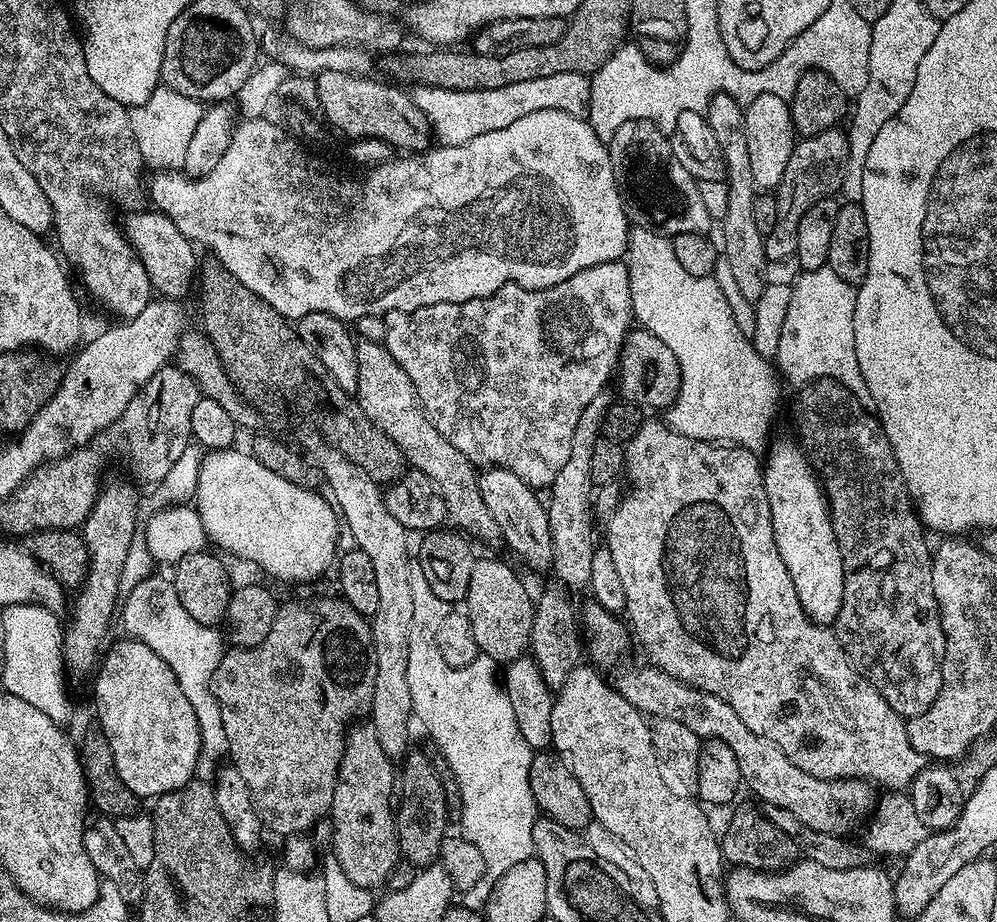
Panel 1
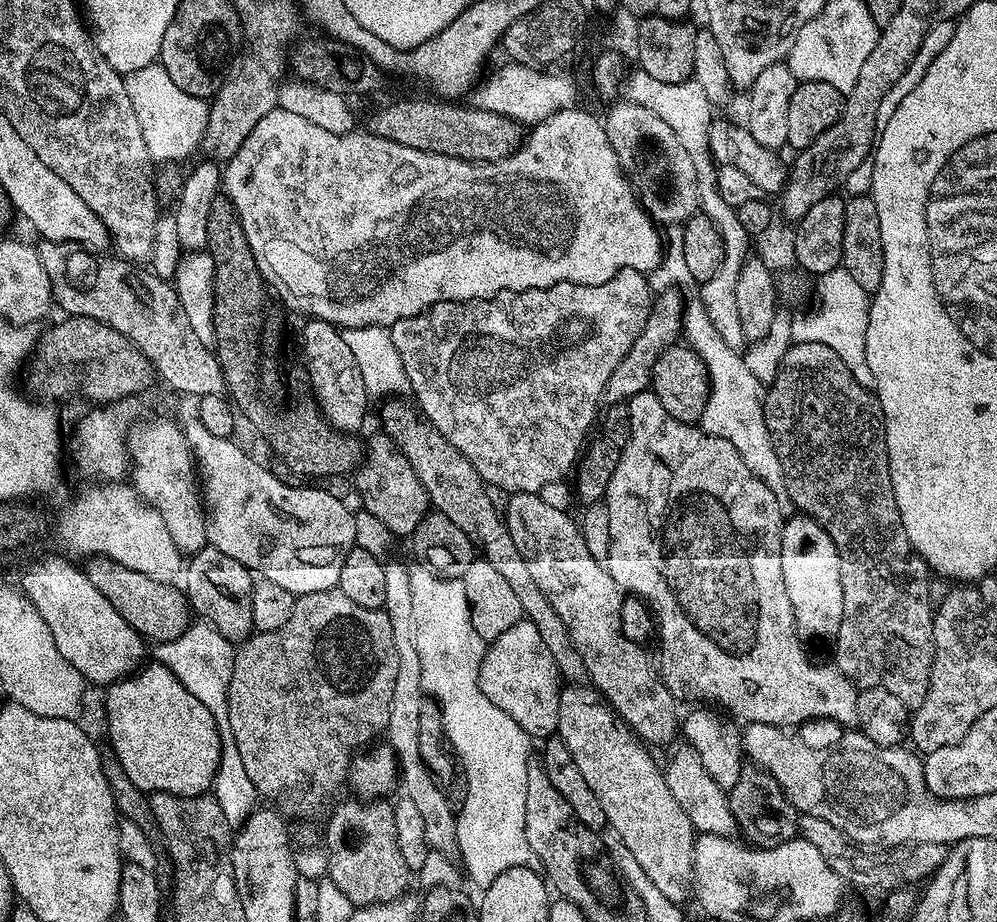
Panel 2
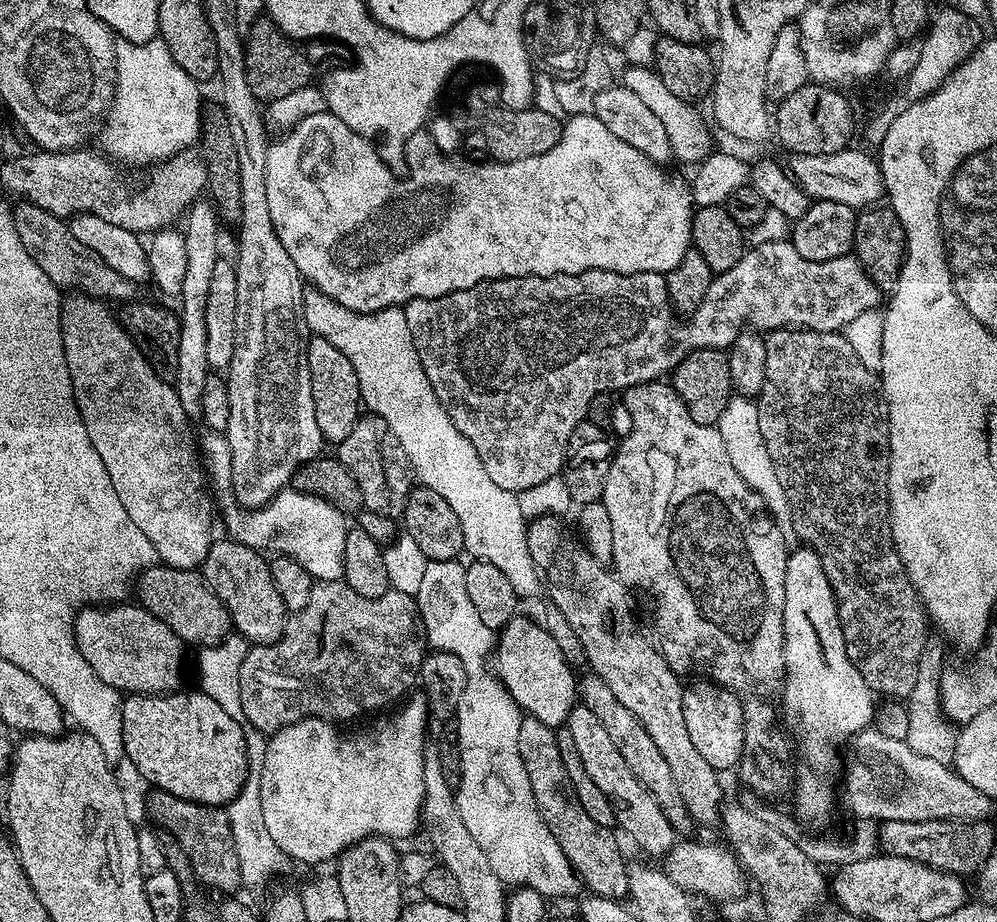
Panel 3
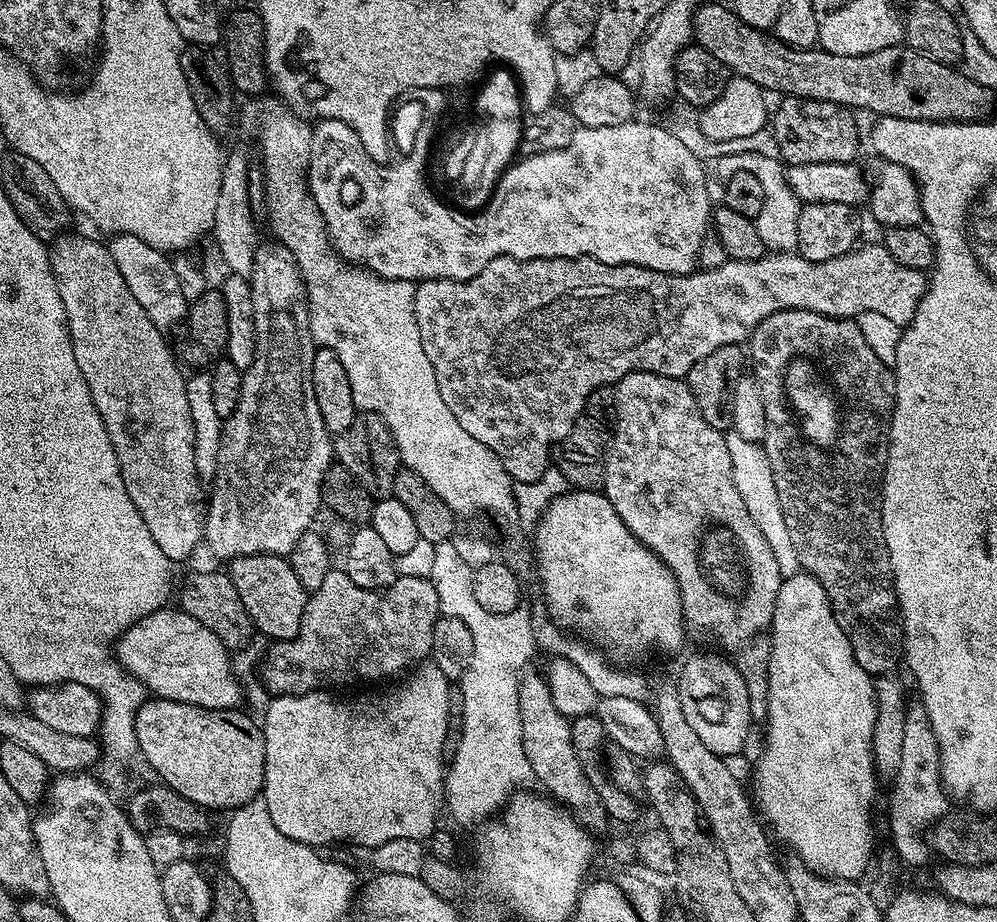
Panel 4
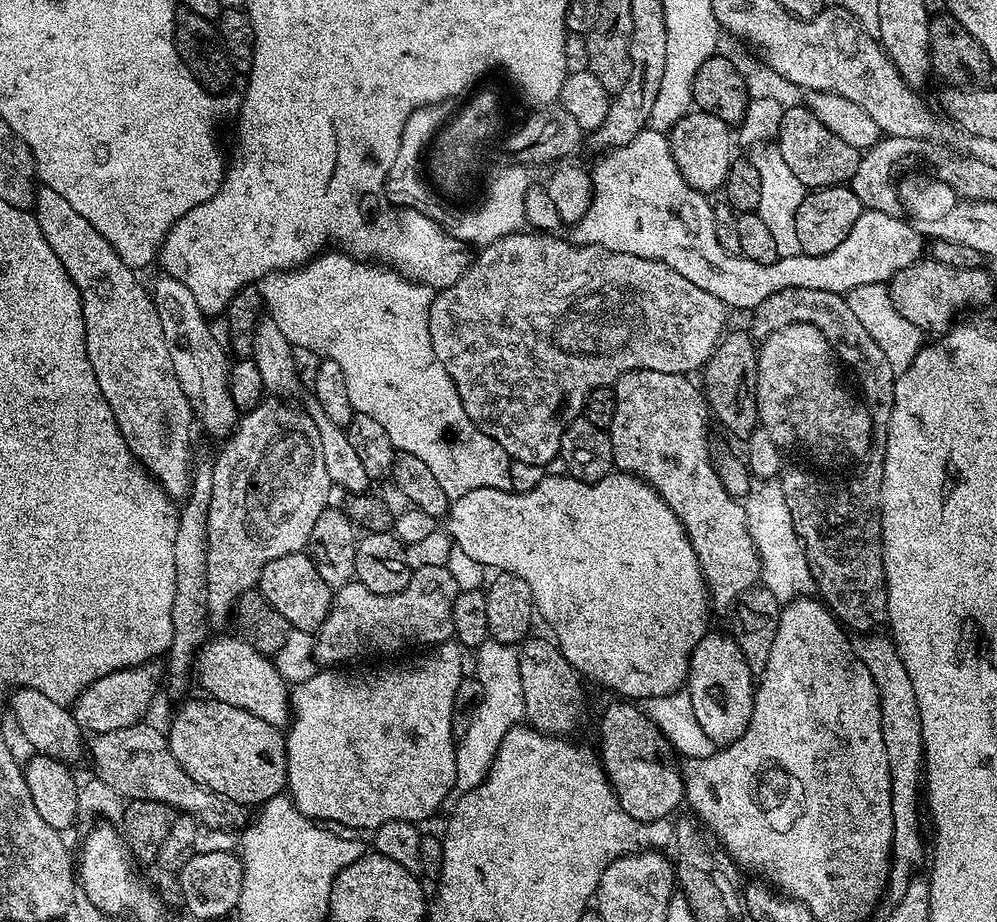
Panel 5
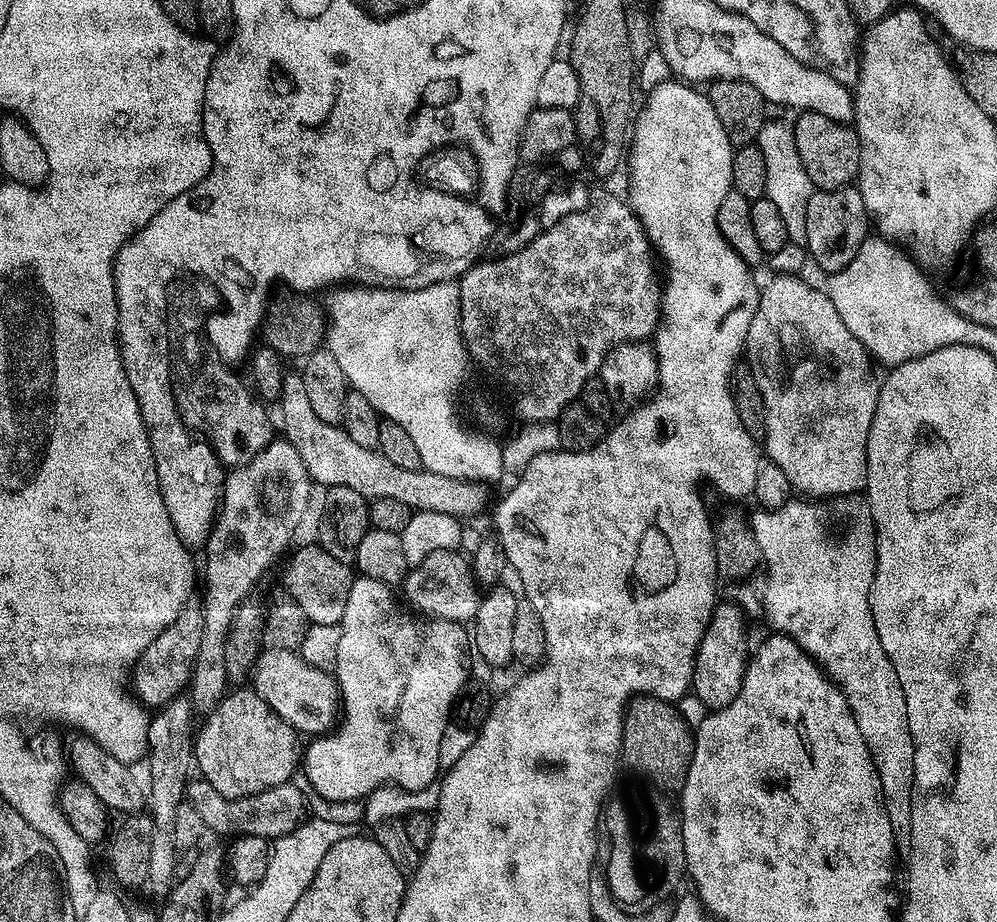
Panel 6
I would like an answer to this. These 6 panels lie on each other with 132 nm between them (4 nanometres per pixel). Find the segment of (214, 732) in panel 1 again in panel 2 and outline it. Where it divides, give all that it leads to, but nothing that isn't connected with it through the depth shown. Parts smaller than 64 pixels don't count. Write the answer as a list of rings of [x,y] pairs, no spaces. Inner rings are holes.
[[[198,620],[188,625],[178,638],[159,643],[156,649],[158,649],[155,656],[157,661],[167,666],[186,690],[202,702],[214,716],[220,736],[220,756],[212,795],[220,805],[229,827],[237,828],[244,823],[257,805],[258,793],[253,782],[250,781],[250,774],[246,772],[245,763],[242,762],[242,756],[238,751],[237,743],[232,740],[230,730],[228,692],[230,677],[233,674],[235,645],[233,641],[224,638],[211,624]]]

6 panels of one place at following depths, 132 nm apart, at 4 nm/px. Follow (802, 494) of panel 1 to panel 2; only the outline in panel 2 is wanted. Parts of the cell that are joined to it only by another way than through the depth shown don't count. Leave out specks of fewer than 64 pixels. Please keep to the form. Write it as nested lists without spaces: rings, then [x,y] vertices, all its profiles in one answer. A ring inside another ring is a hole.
[[[792,514],[784,521],[782,530],[782,578],[786,582],[786,594],[790,594],[790,606],[794,606],[796,631],[805,641],[816,640],[840,627],[844,613],[842,578],[838,550],[812,517]]]

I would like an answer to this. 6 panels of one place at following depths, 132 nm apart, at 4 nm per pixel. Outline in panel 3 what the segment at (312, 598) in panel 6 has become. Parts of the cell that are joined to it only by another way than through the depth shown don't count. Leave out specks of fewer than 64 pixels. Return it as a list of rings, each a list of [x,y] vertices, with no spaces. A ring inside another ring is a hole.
[[[231,538],[213,539],[206,558],[198,572],[214,590],[214,594],[226,606],[232,619],[232,628],[248,641],[249,645],[273,644],[284,632],[286,609],[282,594],[274,586],[272,565],[263,551],[256,551]]]

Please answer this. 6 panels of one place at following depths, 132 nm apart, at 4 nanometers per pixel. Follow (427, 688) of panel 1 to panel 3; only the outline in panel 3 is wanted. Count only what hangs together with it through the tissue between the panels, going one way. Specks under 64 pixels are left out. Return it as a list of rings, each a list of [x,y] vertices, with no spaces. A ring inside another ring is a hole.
[[[459,559],[429,560],[422,586],[414,598],[422,632],[429,641],[437,640],[440,643],[437,645],[472,644],[478,655],[488,656],[494,648],[494,630],[478,618],[478,610],[474,610],[474,602],[470,602],[470,594],[466,594],[465,565],[460,563]],[[465,655],[463,662],[468,681],[454,717],[460,739],[460,778],[455,789],[458,814],[505,886],[527,886],[543,898],[579,897],[580,878],[546,822],[540,820],[534,790],[530,790],[526,766],[518,754],[522,711],[496,676],[484,669],[482,657]]]

